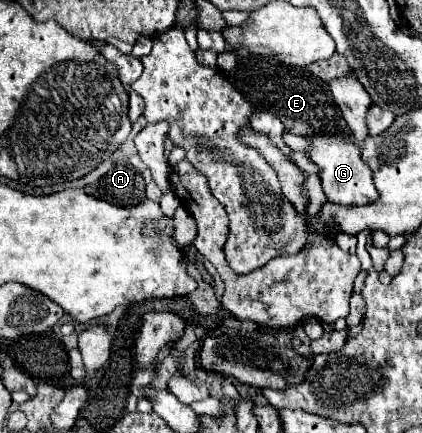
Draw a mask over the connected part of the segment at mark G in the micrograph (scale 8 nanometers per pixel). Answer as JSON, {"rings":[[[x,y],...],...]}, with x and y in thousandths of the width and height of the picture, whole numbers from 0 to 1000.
{"rings":[[[744,312],[725,316],[735,339],[720,344],[720,358],[754,381],[758,390],[758,418],[763,418],[763,441],[773,460],[791,473],[867,473],[886,464],[891,455],[891,432],[882,423],[882,395],[877,386],[858,372],[853,344],[820,316],[820,312]]]}

